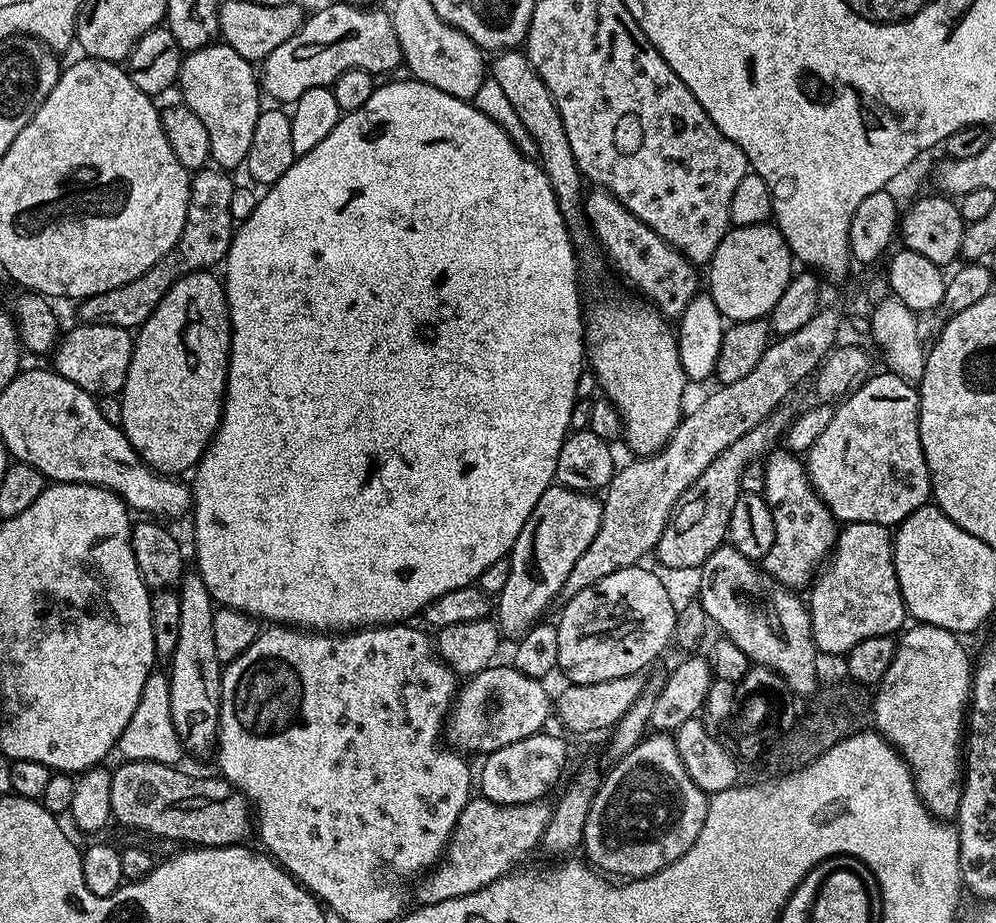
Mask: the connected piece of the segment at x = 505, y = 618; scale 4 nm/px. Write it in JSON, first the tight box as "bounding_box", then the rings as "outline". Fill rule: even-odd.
{"bounding_box":[498,483,603,642],"outline":[[[553,483],[540,495],[538,502],[532,505],[530,518],[518,529],[516,541],[510,546],[510,579],[502,586],[498,597],[498,623],[500,634],[505,641],[515,642],[525,636],[528,631],[541,623],[544,611],[559,597],[566,578],[570,578],[570,570],[574,570],[574,562],[586,554],[586,546],[594,542],[594,534],[598,534],[598,526],[602,522],[603,503],[595,495],[587,492],[575,492]]]}

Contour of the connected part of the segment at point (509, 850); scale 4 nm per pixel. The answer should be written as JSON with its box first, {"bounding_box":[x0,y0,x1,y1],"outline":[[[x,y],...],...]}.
{"bounding_box":[419,798,553,904],"outline":[[[483,798],[469,800],[452,831],[452,839],[440,863],[419,881],[419,903],[437,904],[474,894],[523,865],[520,863],[541,843],[552,811],[553,805],[548,802],[499,804]]]}

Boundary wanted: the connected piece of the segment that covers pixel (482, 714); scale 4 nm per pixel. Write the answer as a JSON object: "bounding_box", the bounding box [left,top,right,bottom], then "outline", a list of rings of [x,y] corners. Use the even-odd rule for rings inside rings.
{"bounding_box":[445,664,552,756],"outline":[[[495,664],[471,677],[453,701],[445,725],[445,737],[455,749],[485,756],[522,738],[536,735],[552,714],[552,696],[541,680],[522,674],[513,665]]]}

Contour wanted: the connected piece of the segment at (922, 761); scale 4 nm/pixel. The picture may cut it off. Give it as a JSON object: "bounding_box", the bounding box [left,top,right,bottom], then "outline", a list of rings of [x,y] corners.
{"bounding_box":[871,622,974,818],"outline":[[[917,622],[912,626],[899,637],[894,658],[875,689],[871,719],[875,731],[912,769],[924,807],[937,818],[952,818],[960,808],[962,745],[974,664],[957,633]]]}

